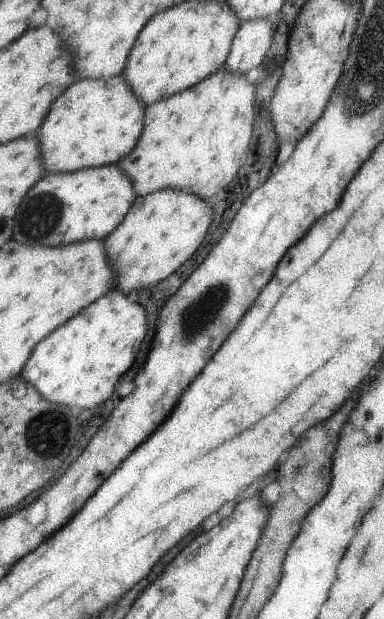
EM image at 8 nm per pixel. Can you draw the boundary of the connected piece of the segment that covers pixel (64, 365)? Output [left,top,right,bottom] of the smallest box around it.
[21,288,147,410]

